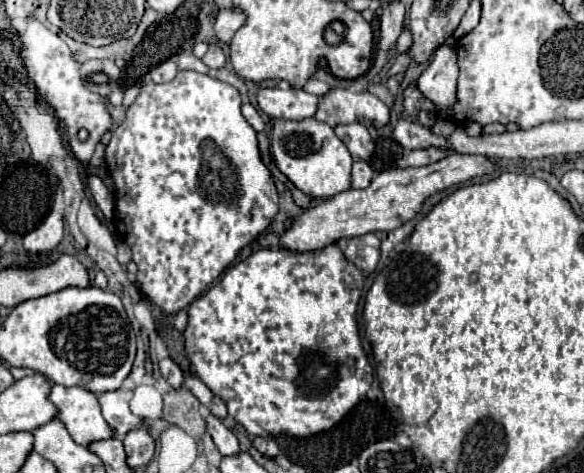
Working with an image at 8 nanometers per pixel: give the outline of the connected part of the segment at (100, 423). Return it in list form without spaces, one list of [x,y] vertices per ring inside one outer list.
[[[54,384],[50,390],[50,402],[58,408],[56,420],[66,426],[76,444],[88,446],[94,440],[110,438],[114,434],[100,414],[96,394],[80,386],[66,388]]]

